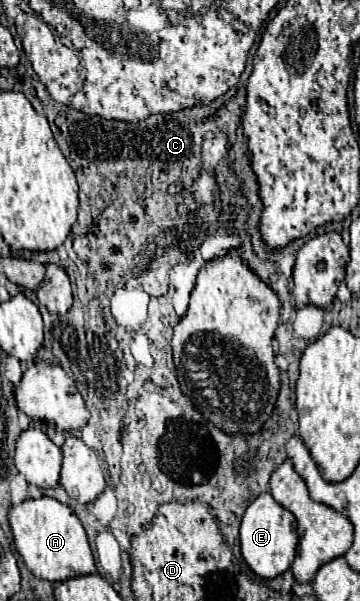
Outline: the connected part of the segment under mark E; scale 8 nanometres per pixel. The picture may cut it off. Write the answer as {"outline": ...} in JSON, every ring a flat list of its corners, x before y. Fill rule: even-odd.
{"outline":[[259,494,255,502,249,504,241,520,241,556,247,562,247,566,263,580,277,578,279,574,291,568,297,542,299,534,293,514,285,510,281,504,277,504,271,494]]}

